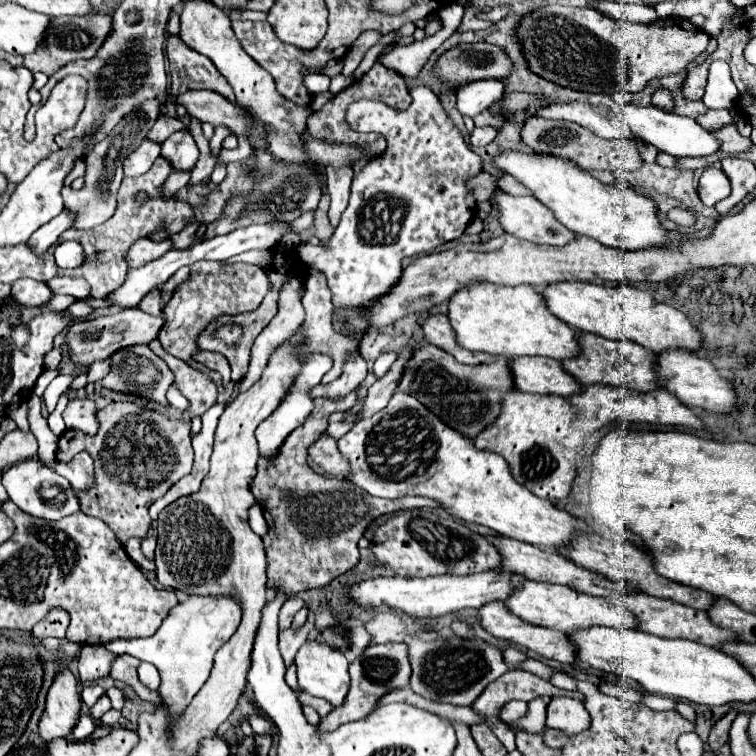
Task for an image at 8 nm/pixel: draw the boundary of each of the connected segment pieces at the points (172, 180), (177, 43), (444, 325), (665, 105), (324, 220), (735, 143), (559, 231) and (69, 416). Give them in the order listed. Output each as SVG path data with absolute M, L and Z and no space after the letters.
M173 172L163 185L163 198L166 199L180 188L185 187L189 183L190 176L191 172Z
M169 36L167 60L173 76L171 94L185 94L187 90L213 90L225 96L229 102L235 102L229 82L217 72L213 62L191 48L185 48L177 36Z
M445 314L429 316L421 326L425 332L425 340L429 344L439 346L441 350L449 352L461 364L491 364L491 362L495 362L495 356L489 356L483 352L469 352L469 350L461 348L455 340L455 332L453 332Z
M657 90L653 94L653 104L663 108L663 110L671 110L673 108L673 98L671 98L671 94L667 90Z
M323 194L317 206L317 210L315 210L315 214L313 214L313 226L299 234L301 242L309 242L309 238L317 238L321 246L325 246L325 244L329 242L331 234L335 232L335 228L329 224L328 210L330 202L329 194Z
M733 124L721 128L721 130L713 132L713 134L721 140L721 150L727 152L727 154L739 154L739 152L745 152L745 150L751 148L751 140L739 136L739 132L737 132L737 128Z
M501 190L493 196L499 204L501 226L505 232L547 246L565 246L577 238L567 228L561 228L553 212L549 212L549 208L545 208L535 196L515 198Z
M73 398L69 401L62 416L67 429L77 429L87 434L97 434L97 406L89 398Z

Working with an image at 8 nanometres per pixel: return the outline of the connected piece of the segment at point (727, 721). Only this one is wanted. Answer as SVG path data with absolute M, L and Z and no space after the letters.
M729 712L727 716L723 716L723 718L713 726L713 730L711 730L711 734L709 734L709 746L713 752L719 750L723 744L727 744L727 740L729 740L729 728L731 728L731 722L735 720L735 716L737 716L737 712Z

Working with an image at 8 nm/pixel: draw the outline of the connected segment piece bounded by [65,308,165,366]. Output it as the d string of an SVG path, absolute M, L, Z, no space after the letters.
M133 308L133 310L123 310L113 316L99 316L93 320L77 320L69 326L65 344L71 350L71 358L79 366L89 366L101 358L113 356L121 348L129 348L135 344L149 344L157 340L157 334L161 326L165 324L163 318L153 318L153 322L145 322L145 312Z

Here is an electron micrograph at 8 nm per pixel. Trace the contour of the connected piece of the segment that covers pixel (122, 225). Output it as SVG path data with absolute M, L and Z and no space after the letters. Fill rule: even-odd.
M157 158L147 174L143 174L139 178L123 178L121 188L117 192L117 210L115 210L115 214L107 222L103 222L101 226L91 228L91 230L71 230L71 228L65 230L57 238L55 244L61 244L63 240L77 240L77 242L81 242L87 260L83 262L83 266L73 268L73 270L63 270L61 274L85 278L91 284L93 298L101 298L103 300L103 298L107 298L111 292L115 292L125 282L125 276L127 276L125 252L127 252L129 244L133 244L133 240L149 236L161 222L167 222L167 232L169 234L175 234L181 228L185 228L187 224L191 224L193 222L193 208L189 206L189 202L173 200L173 198L163 200L159 196L159 188L161 188L161 184L165 182L165 178L171 172L173 172L171 164L167 164L165 158ZM141 190L149 194L149 200L143 206L137 204L137 200L135 200L135 196Z

